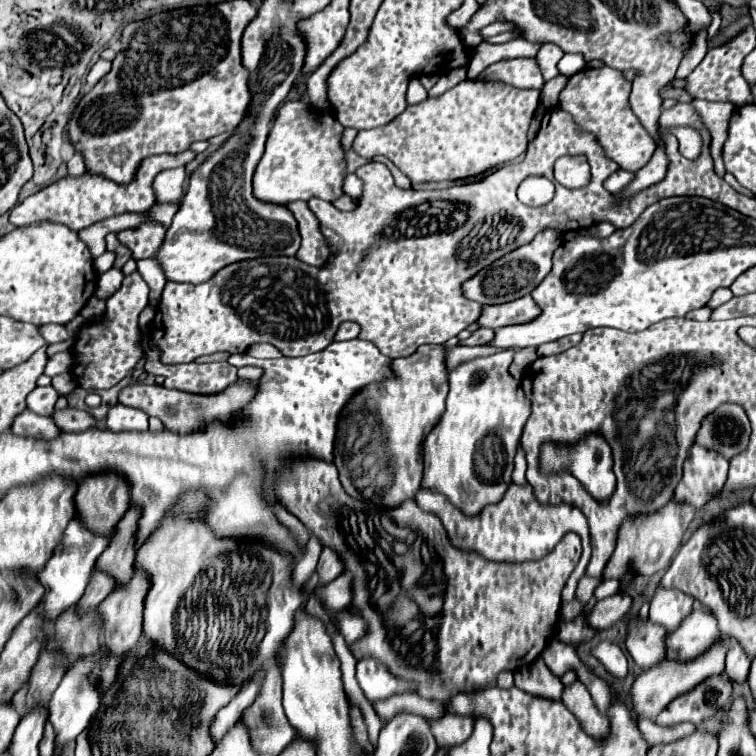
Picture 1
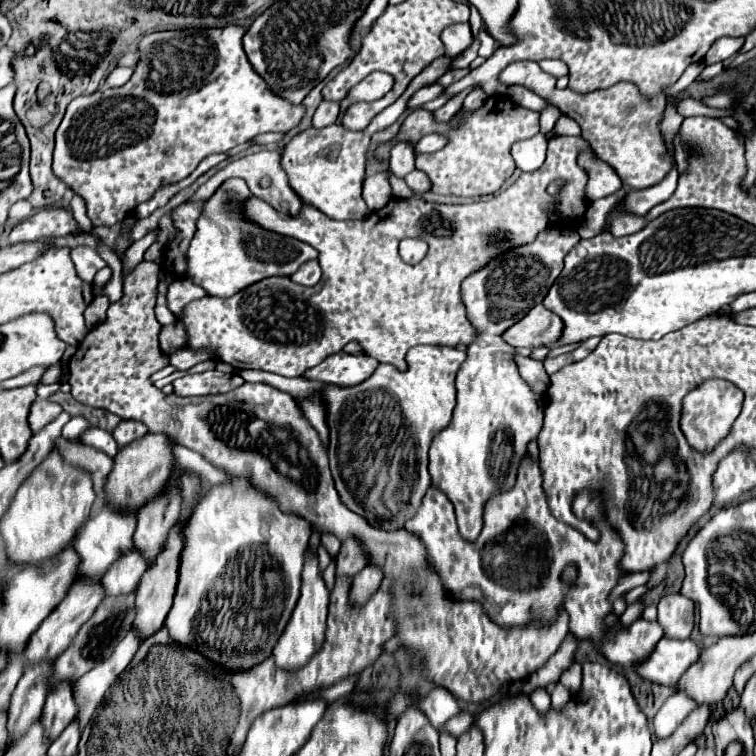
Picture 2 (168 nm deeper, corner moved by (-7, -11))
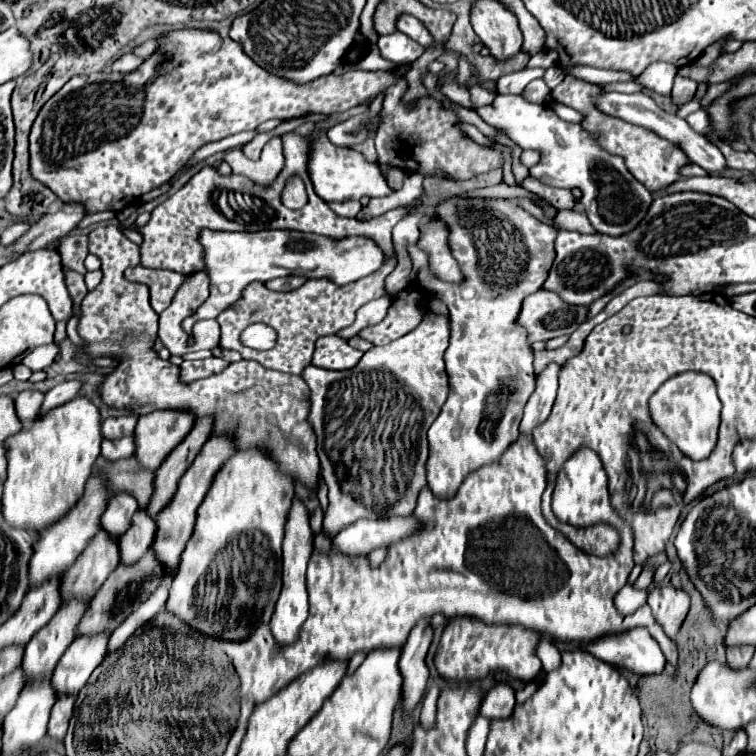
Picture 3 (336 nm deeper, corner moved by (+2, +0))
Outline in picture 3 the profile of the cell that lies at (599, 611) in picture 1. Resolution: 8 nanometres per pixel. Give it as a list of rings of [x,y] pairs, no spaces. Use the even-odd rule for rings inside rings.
[[[496,682],[484,696],[480,704],[480,714],[490,718],[506,718],[514,710],[516,690],[508,682]]]

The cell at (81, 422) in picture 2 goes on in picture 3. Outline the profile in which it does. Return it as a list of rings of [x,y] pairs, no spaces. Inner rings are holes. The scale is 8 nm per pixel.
[[[74,398],[68,404],[52,410],[50,414],[42,414],[32,428],[26,432],[14,434],[8,444],[8,478],[4,482],[4,496],[2,496],[2,514],[4,520],[12,528],[40,532],[60,520],[80,498],[84,492],[84,484],[92,474],[92,464],[100,454],[100,412],[88,398]]]

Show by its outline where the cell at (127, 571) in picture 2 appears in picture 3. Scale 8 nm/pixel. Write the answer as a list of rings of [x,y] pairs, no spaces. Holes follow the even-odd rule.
[[[142,510],[134,514],[132,526],[118,538],[120,546],[120,564],[138,562],[152,546],[152,538],[156,532],[156,522]]]

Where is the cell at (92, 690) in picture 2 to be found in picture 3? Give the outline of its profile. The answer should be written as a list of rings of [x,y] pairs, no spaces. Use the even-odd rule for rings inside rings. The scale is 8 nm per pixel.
[[[162,584],[154,594],[148,596],[148,600],[136,610],[132,612],[108,638],[108,654],[122,648],[122,644],[126,644],[126,640],[144,624],[148,624],[162,608],[164,608],[164,602],[168,598],[168,584]]]

